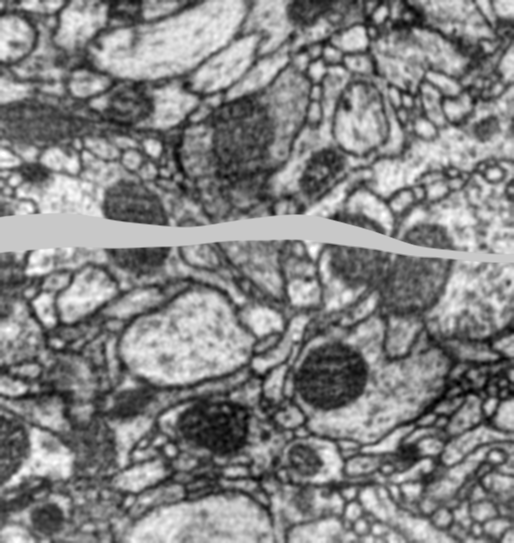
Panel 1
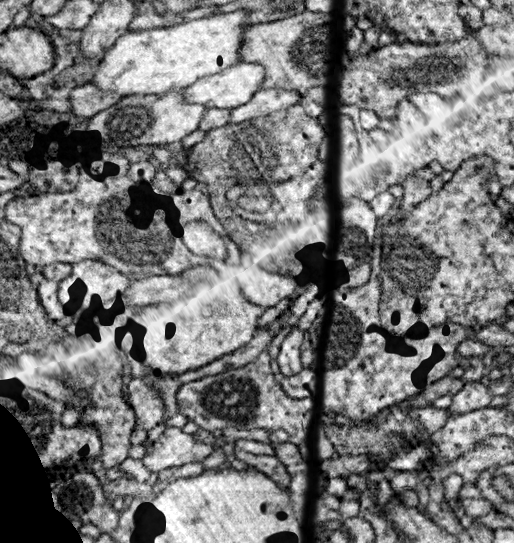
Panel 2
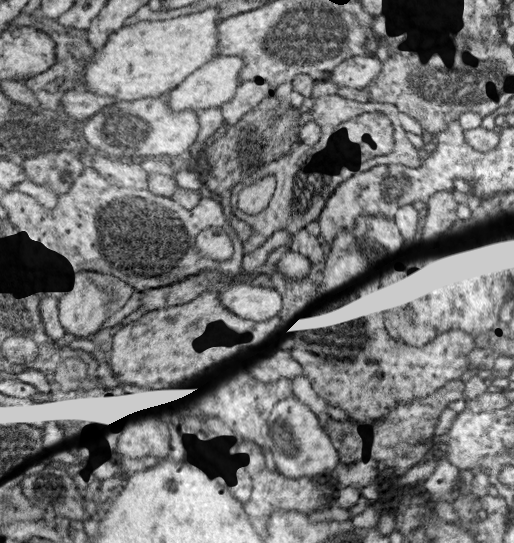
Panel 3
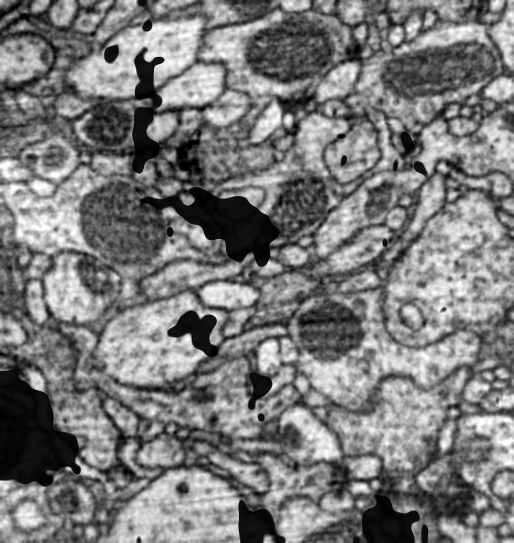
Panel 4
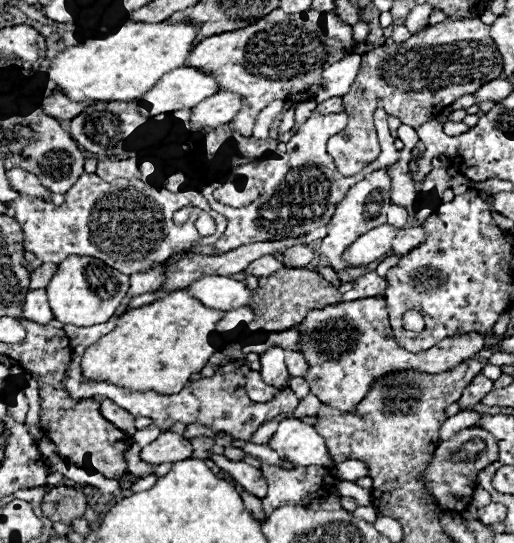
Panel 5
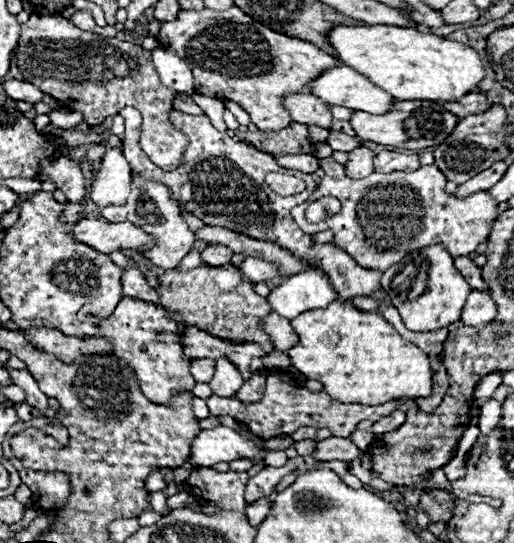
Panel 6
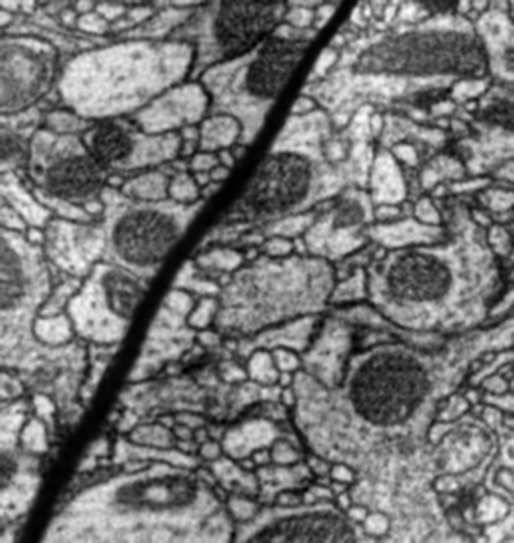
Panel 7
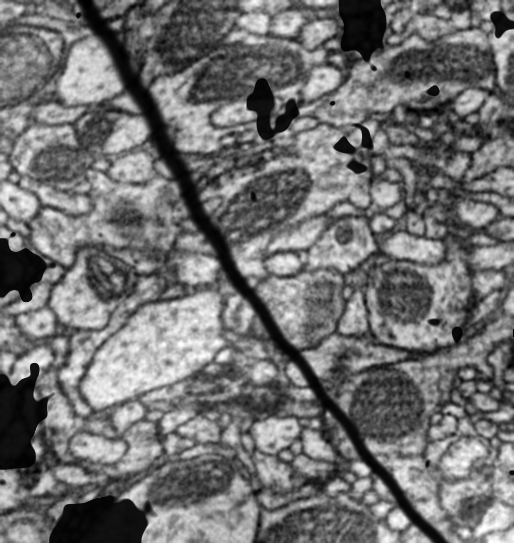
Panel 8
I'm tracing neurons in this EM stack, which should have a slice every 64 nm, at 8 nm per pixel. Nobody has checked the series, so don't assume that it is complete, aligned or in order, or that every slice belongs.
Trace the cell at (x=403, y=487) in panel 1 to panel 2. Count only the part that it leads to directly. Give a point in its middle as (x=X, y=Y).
(x=405, y=481)

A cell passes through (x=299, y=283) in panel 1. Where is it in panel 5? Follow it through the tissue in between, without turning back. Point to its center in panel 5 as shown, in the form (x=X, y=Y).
(x=264, y=267)

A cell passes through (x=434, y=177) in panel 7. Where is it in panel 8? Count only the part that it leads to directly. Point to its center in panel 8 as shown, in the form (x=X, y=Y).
(x=439, y=181)

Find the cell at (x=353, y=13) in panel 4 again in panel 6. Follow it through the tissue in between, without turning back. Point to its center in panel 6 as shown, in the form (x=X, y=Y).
(x=167, y=9)

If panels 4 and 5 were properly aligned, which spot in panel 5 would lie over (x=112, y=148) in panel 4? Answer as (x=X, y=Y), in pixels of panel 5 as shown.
(x=114, y=150)

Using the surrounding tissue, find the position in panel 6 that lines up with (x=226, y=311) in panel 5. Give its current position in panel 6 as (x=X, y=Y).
(x=282, y=318)

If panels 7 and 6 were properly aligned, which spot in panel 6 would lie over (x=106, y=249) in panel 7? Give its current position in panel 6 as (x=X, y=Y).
(x=430, y=227)

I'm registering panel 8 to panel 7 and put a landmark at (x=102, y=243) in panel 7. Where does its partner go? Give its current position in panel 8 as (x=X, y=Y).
(x=83, y=226)

